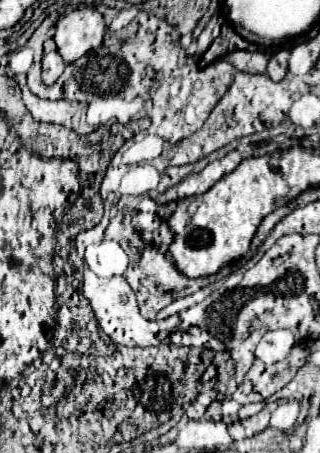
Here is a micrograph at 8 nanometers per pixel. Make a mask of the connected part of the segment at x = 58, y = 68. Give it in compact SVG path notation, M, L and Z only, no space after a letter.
M49 52L43 56L43 72L41 72L41 78L43 78L43 84L47 86L53 86L57 82L57 78L63 74L63 68L65 68L65 62L63 58L59 56L59 52Z

